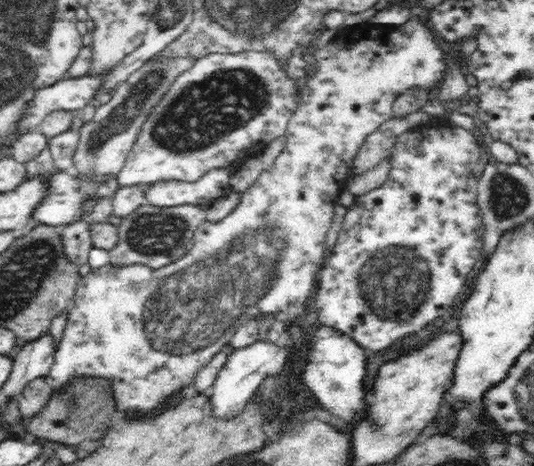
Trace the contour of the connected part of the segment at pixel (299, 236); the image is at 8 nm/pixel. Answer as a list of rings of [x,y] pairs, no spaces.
[[[412,16],[404,24],[395,27],[364,24],[362,25],[362,36],[338,34],[326,46],[320,46],[320,48],[312,50],[314,57],[311,58],[311,61],[315,63],[316,71],[304,84],[300,96],[300,106],[294,112],[294,116],[290,118],[284,130],[284,148],[276,155],[272,166],[261,172],[254,185],[250,185],[246,190],[239,193],[240,204],[228,216],[215,223],[202,223],[193,236],[191,248],[178,260],[174,260],[166,266],[155,269],[150,267],[149,264],[116,265],[110,262],[102,268],[93,269],[85,276],[81,276],[74,296],[67,304],[66,326],[64,326],[64,332],[60,334],[60,339],[55,346],[52,366],[45,376],[45,381],[48,383],[51,393],[54,395],[58,392],[64,392],[78,376],[100,376],[100,378],[106,378],[110,382],[110,395],[115,410],[122,410],[124,414],[127,414],[128,417],[126,418],[158,414],[159,410],[166,407],[168,400],[174,394],[178,394],[182,388],[186,388],[194,382],[194,376],[197,375],[197,372],[204,364],[208,364],[208,360],[213,359],[214,355],[217,355],[219,350],[231,340],[235,329],[242,328],[242,325],[249,321],[256,321],[259,325],[266,318],[272,318],[272,320],[278,320],[278,322],[284,322],[288,325],[289,322],[295,321],[298,316],[302,316],[304,310],[306,310],[306,302],[315,290],[314,286],[317,285],[317,274],[328,258],[325,234],[330,230],[330,224],[332,224],[332,216],[334,216],[334,208],[336,208],[335,203],[340,193],[346,188],[347,181],[354,174],[354,158],[358,156],[358,152],[360,152],[367,136],[374,132],[382,122],[393,118],[393,103],[398,96],[404,94],[410,88],[421,88],[429,92],[431,88],[438,86],[445,78],[450,61],[446,60],[444,48],[440,46],[440,43],[434,36],[434,30],[430,30],[426,26],[426,22],[422,22],[420,16]]]

